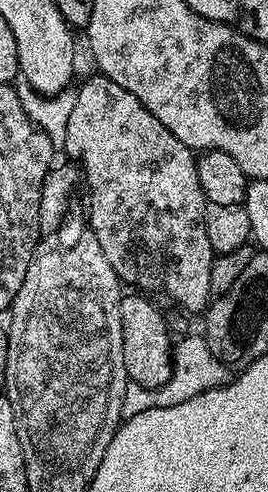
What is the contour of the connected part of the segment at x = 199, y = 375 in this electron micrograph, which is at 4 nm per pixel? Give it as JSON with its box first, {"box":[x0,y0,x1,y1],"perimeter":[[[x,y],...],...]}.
{"box":[123,335,228,418],"perimeter":[[[205,335],[186,336],[182,341],[175,343],[172,348],[174,354],[174,365],[168,382],[159,388],[145,388],[133,382],[127,383],[124,390],[123,417],[129,418],[136,414],[144,414],[144,410],[163,408],[164,406],[180,406],[180,402],[188,402],[196,398],[196,394],[204,394],[208,390],[218,388],[227,383],[228,369],[216,354],[212,354],[209,342]]]}

